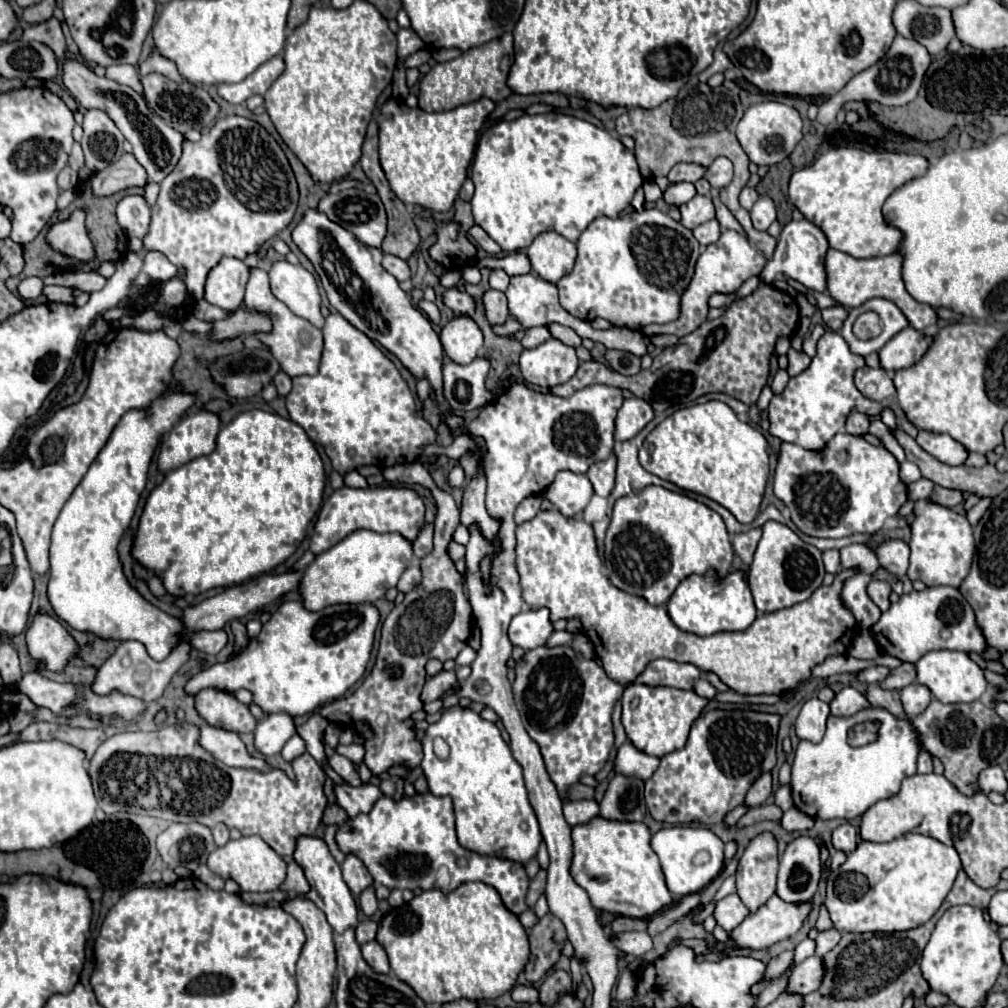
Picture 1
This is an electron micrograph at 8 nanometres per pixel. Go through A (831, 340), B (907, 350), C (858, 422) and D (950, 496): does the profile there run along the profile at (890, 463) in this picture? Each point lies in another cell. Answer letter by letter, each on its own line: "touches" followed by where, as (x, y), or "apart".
A: touches (812, 449)
B: apart
C: touches (852, 436)
D: apart

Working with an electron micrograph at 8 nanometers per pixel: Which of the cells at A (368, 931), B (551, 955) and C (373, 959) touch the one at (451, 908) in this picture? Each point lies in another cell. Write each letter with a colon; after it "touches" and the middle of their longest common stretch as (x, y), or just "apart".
A: touches (377, 930)
B: touches (529, 951)
C: touches (385, 953)

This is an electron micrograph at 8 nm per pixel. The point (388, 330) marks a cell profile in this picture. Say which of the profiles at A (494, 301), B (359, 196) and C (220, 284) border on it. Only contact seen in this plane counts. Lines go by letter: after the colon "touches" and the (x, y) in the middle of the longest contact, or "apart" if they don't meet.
A: apart
B: touches (347, 230)
C: apart

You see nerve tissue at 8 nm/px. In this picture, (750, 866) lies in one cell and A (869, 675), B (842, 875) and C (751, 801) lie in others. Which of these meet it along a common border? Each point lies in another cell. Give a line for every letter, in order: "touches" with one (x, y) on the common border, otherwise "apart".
A: apart
B: apart
C: apart

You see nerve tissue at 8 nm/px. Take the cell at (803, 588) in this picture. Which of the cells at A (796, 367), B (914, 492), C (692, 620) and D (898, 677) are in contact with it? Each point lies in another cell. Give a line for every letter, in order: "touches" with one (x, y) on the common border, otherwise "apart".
A: apart
B: apart
C: touches (751, 594)
D: apart

